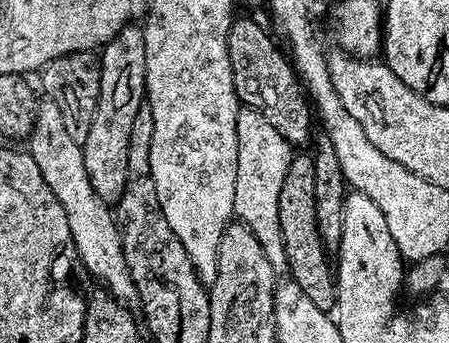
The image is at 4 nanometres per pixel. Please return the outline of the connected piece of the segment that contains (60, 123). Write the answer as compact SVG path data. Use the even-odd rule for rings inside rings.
M42 98L38 101L38 113L34 129L28 137L30 157L40 166L48 190L56 194L64 214L68 218L68 230L72 230L72 242L77 259L99 280L101 287L114 296L120 303L134 306L139 303L136 282L128 270L128 262L122 249L122 235L118 233L118 221L111 205L105 204L92 190L88 170L84 170L84 154L79 140L68 134L60 106L56 102ZM30 144L30 145L29 145Z

